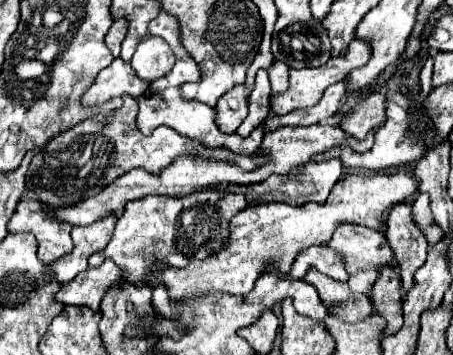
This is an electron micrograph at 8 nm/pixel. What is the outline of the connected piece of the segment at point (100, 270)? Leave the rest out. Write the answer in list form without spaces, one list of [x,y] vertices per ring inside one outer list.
[[[104,261],[96,269],[86,269],[80,273],[74,281],[66,283],[60,287],[56,293],[56,299],[64,305],[86,305],[92,311],[100,311],[100,301],[104,293],[120,285],[122,281],[122,271],[114,261]]]

